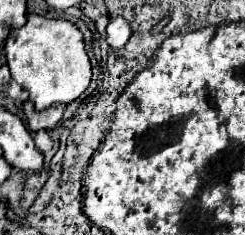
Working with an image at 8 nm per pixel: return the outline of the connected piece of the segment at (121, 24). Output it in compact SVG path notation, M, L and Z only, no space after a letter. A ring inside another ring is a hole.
M112 18L108 28L106 28L106 34L108 34L106 36L108 46L114 48L114 50L120 50L128 42L132 30L130 30L130 26L128 26L128 22L124 18Z

